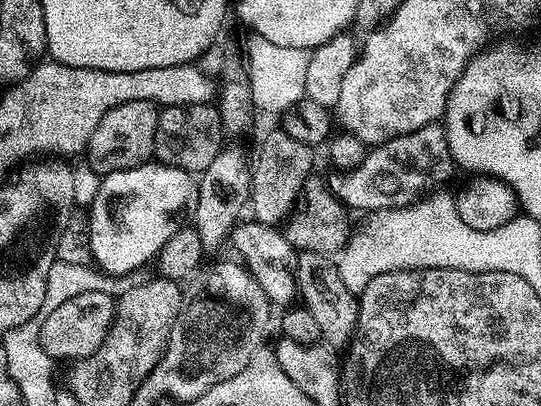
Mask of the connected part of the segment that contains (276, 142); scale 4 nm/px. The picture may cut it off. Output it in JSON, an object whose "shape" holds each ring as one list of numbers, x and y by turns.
{"shape":[[285,130,265,134,256,156,254,152,254,163,251,165,250,212,260,223,279,225,296,207,296,201,300,199,300,191,304,188,304,183,314,172,312,152,314,152,313,145,298,142,298,138,294,138]]}

